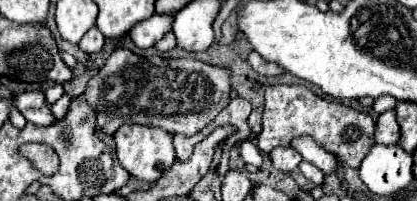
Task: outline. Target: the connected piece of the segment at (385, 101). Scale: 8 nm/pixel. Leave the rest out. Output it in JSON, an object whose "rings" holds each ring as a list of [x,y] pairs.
{"rings":[[[379,96],[379,98],[373,102],[371,108],[373,108],[377,114],[381,114],[381,112],[385,112],[385,110],[393,110],[395,104],[397,104],[397,100],[393,100],[391,96]]]}

